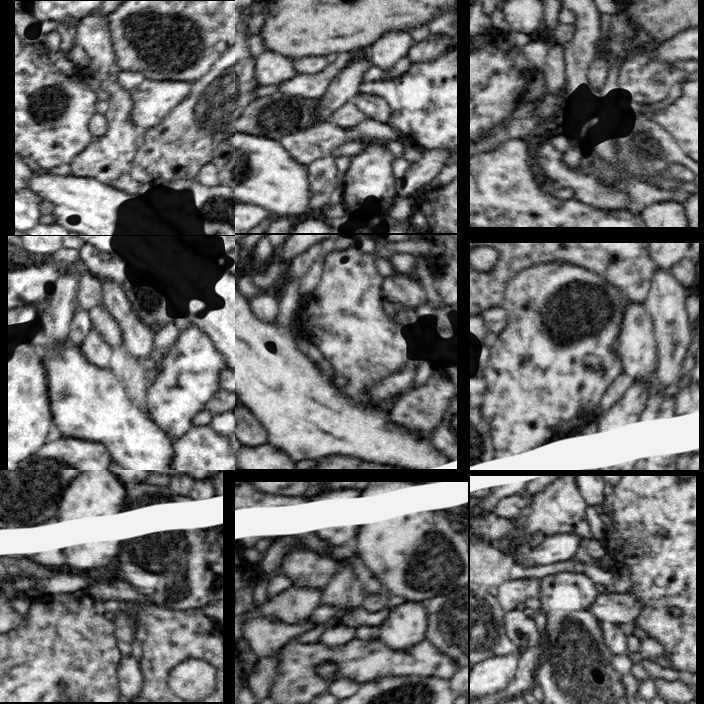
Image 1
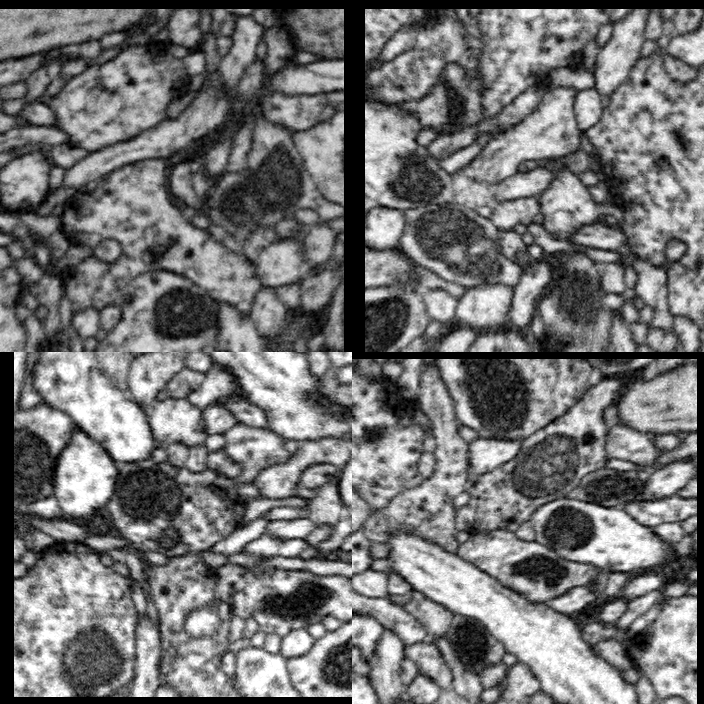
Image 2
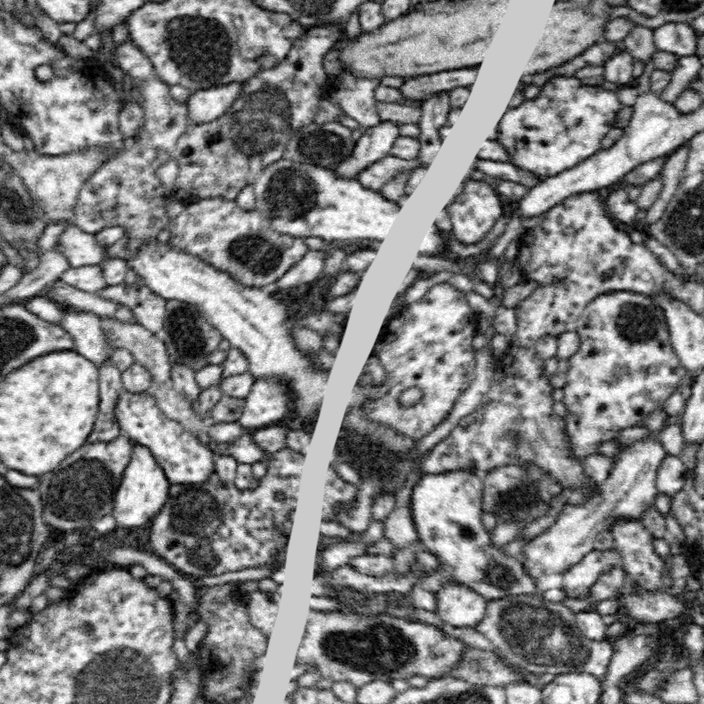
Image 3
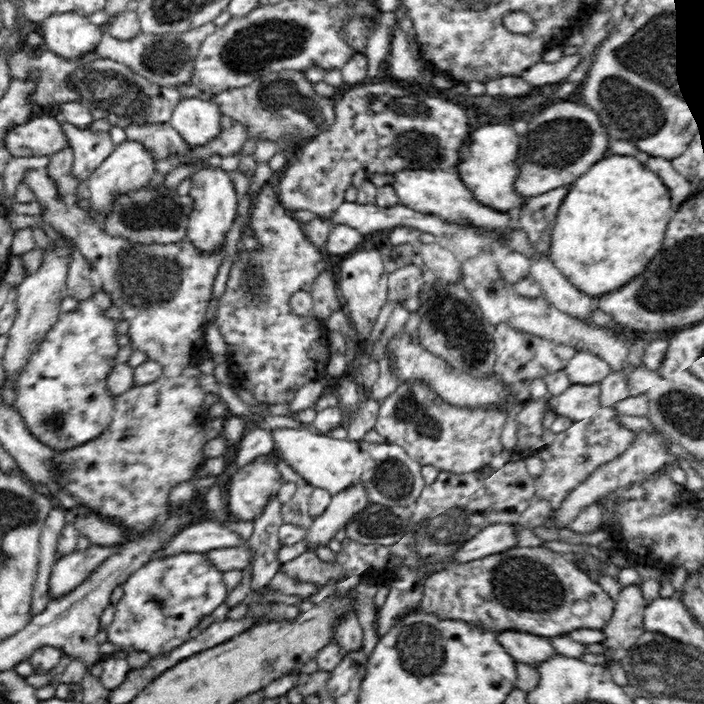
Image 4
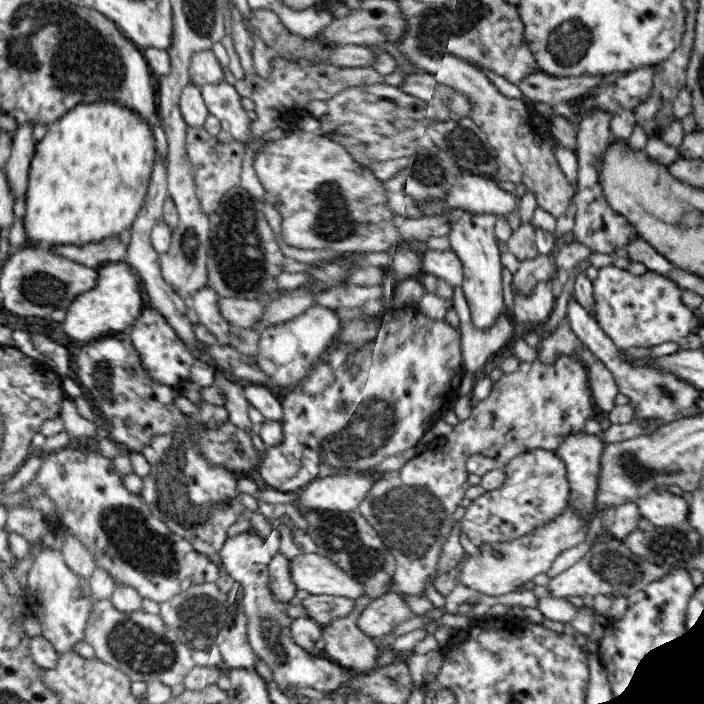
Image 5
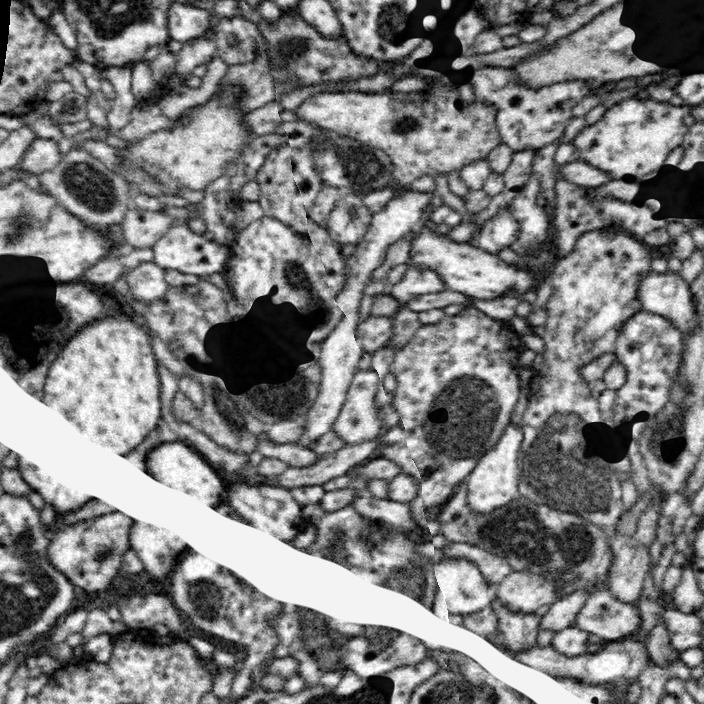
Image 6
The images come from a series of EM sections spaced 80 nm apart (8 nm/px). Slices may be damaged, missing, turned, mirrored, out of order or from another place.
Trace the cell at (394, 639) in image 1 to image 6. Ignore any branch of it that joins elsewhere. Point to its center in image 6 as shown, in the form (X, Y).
(458, 588)

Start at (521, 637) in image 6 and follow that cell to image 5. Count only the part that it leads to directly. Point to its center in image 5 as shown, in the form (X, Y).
(282, 587)

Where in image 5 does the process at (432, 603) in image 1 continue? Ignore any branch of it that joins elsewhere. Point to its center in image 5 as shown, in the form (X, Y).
(267, 628)

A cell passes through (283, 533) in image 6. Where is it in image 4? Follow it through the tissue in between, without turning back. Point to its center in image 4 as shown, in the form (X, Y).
(441, 193)

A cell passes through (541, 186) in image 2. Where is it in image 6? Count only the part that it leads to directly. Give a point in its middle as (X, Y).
(561, 616)

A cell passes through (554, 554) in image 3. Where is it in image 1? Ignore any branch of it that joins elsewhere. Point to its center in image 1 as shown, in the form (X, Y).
(562, 509)

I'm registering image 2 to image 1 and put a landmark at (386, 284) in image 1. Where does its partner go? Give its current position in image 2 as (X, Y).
(22, 275)

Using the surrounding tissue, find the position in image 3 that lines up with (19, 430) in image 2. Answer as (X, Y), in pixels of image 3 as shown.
(94, 450)

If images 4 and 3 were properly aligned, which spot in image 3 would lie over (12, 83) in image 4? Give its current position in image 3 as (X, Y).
(647, 665)

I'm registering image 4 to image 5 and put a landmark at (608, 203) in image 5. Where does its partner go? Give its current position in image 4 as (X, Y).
(262, 625)

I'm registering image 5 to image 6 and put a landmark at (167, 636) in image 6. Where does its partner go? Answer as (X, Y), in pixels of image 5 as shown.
(50, 371)

